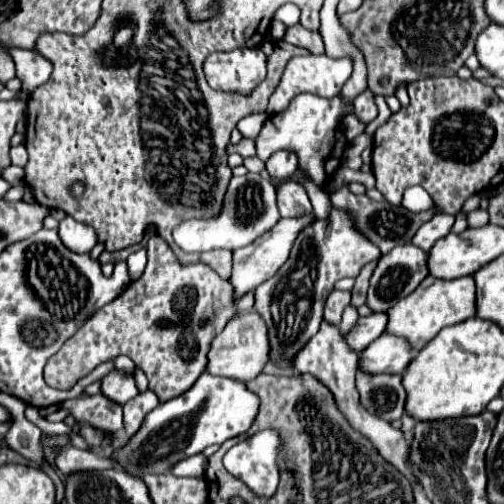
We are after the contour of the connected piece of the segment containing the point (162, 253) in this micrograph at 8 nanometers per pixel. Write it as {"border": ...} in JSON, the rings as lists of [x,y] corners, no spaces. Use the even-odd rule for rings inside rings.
{"border":[[[153,236],[147,242],[149,262],[141,278],[133,280],[111,304],[95,312],[65,344],[49,358],[45,382],[59,390],[69,390],[97,364],[127,354],[143,368],[149,388],[161,402],[171,400],[191,388],[205,370],[211,340],[235,316],[233,288],[205,264],[181,266],[173,250]]]}

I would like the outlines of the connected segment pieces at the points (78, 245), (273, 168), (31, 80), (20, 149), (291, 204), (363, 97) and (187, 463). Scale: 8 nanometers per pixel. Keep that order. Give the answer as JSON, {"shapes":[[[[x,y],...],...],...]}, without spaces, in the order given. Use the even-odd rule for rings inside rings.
{"shapes":[[[[65,216],[61,222],[59,222],[59,236],[63,240],[63,244],[77,252],[77,254],[83,254],[83,252],[89,252],[95,244],[97,244],[97,234],[91,226],[83,224],[83,222],[77,222],[73,220],[71,216]]],[[[275,152],[273,156],[269,156],[265,164],[267,164],[267,172],[273,178],[289,178],[297,170],[295,152]]],[[[11,48],[9,52],[11,52],[13,60],[15,60],[17,76],[23,82],[23,88],[21,88],[23,94],[31,94],[37,86],[41,86],[43,82],[49,80],[51,64],[49,64],[49,60],[39,56],[35,50]]],[[[23,144],[13,146],[9,156],[11,156],[11,164],[17,164],[17,166],[25,166],[27,164],[27,150],[25,150]]],[[[285,182],[277,190],[277,202],[283,218],[299,218],[307,216],[307,212],[313,212],[305,188],[297,182]]],[[[365,90],[361,92],[355,100],[353,100],[353,114],[363,122],[363,124],[369,124],[377,118],[377,106],[373,102],[373,92],[371,90]]],[[[195,454],[191,458],[185,458],[181,462],[177,462],[171,470],[171,474],[177,474],[177,476],[195,476],[195,478],[201,478],[207,470],[207,458],[203,454]]]]}

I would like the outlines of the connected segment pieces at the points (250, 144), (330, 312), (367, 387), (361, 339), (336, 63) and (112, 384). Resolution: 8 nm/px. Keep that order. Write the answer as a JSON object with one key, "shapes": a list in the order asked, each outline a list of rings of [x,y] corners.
{"shapes":[[[[243,138],[238,144],[229,144],[227,154],[239,153],[242,157],[253,157],[256,155],[256,147],[253,139]]],[[[333,290],[325,302],[325,320],[329,324],[339,324],[343,308],[351,302],[351,294],[349,292],[341,292],[341,290]]],[[[357,372],[357,392],[361,396],[363,408],[369,412],[379,412],[379,418],[385,422],[393,422],[403,416],[405,390],[401,386],[401,376],[371,376]]],[[[371,314],[371,316],[359,318],[355,328],[351,328],[351,332],[343,336],[343,340],[347,340],[347,346],[353,352],[361,352],[385,332],[385,324],[387,324],[387,314]]],[[[309,54],[309,56],[299,56],[299,58],[293,58],[285,72],[283,72],[283,78],[275,90],[275,94],[269,98],[269,106],[267,106],[267,114],[273,114],[273,112],[281,112],[283,108],[287,108],[289,100],[301,92],[311,92],[311,94],[319,94],[323,98],[335,98],[337,92],[341,90],[341,86],[349,80],[353,72],[353,60],[349,56],[343,56],[343,58],[329,58],[327,54]]],[[[111,370],[103,380],[101,380],[101,392],[111,398],[117,404],[125,404],[127,400],[135,398],[139,394],[135,376],[127,374],[123,370]]]]}

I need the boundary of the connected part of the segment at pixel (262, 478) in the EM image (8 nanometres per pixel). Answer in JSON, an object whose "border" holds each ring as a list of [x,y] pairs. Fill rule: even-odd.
{"border":[[[263,430],[235,444],[225,454],[223,466],[229,474],[243,480],[255,494],[273,496],[279,484],[279,470],[275,464],[277,446],[277,432]]]}

